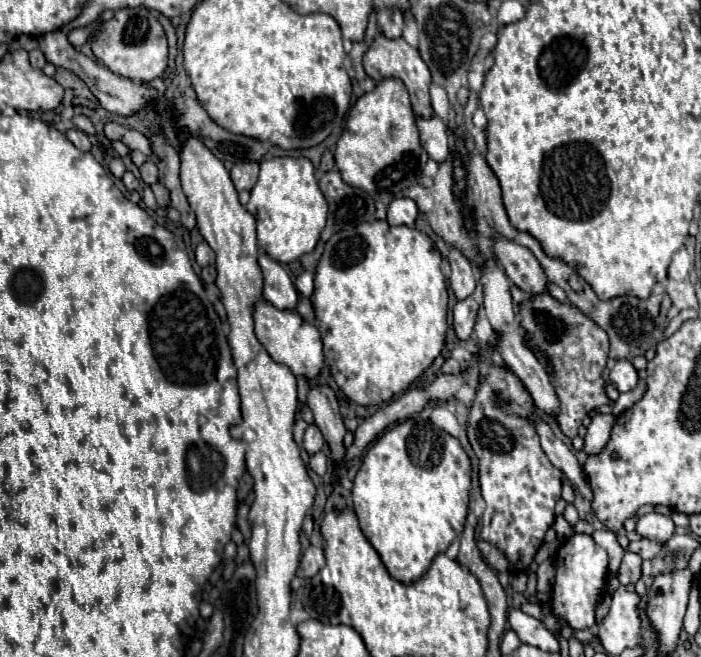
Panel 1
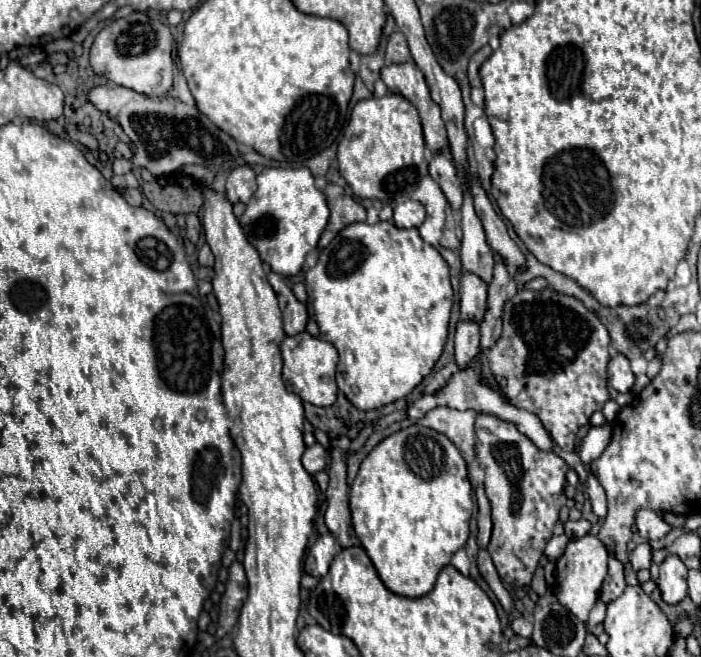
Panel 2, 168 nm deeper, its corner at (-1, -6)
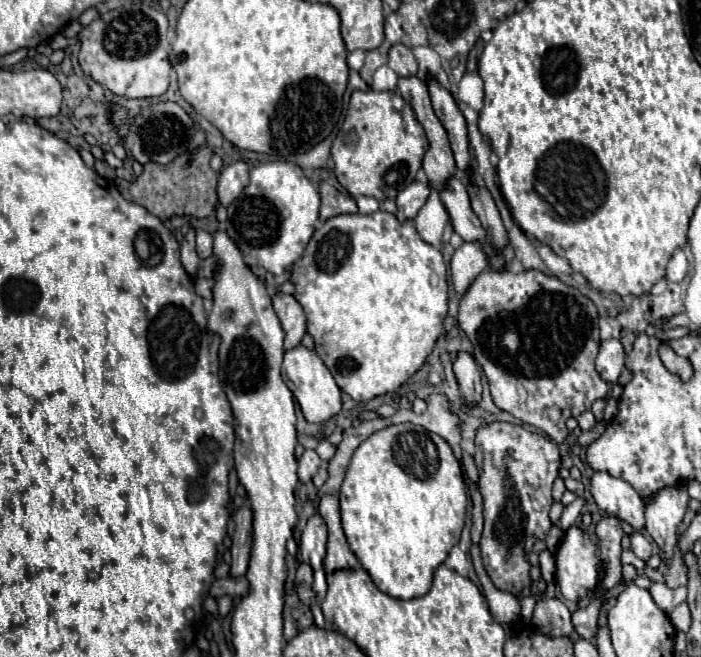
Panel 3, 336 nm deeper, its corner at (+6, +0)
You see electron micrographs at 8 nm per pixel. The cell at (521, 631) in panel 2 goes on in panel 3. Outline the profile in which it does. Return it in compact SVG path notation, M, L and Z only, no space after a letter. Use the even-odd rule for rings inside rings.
M475 542L471 544L471 558L473 558L475 572L479 576L479 582L483 586L483 594L485 594L485 600L489 604L491 616L499 624L511 624L513 620L517 620L519 618L519 610L521 610L517 598L511 592L505 592L505 590L499 590L499 588L493 586L491 578L487 576L485 568L483 568L479 544L475 544Z

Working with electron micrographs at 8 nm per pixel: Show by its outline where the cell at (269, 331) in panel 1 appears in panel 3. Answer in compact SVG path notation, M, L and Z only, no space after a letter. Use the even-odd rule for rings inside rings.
M303 344L285 352L285 360L283 360L283 376L287 378L287 386L293 392L303 416L307 422L311 424L321 424L331 420L333 416L337 416L341 412L341 404L343 404L343 392L337 386L335 378L331 376L331 372L325 368L323 360L315 354L315 350L307 350Z

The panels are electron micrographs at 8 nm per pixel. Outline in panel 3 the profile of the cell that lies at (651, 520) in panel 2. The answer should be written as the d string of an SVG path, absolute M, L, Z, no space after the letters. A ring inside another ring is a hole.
M595 472L591 478L591 494L601 510L615 514L633 528L645 526L645 504L629 482L609 476L607 472Z

